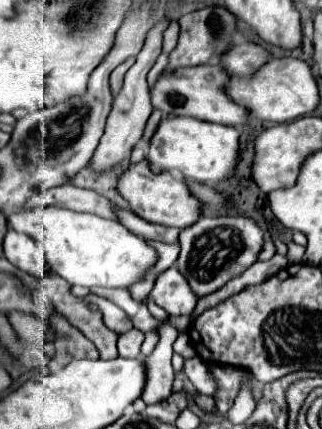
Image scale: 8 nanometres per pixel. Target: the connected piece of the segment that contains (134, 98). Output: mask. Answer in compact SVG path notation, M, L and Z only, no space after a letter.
M161 20L157 22L147 38L145 38L145 46L143 50L137 54L137 60L133 64L133 68L125 74L125 82L123 82L123 88L121 92L113 98L113 110L107 118L107 126L105 126L105 134L101 136L101 142L89 162L89 166L99 172L99 174L105 174L107 170L111 170L113 166L117 166L119 162L123 162L125 158L129 158L131 150L141 142L143 138L143 132L145 132L145 124L153 112L151 108L151 100L149 100L149 86L147 86L147 72L151 70L151 66L155 64L157 56L161 54L161 48L163 48L163 32L167 28L169 20Z

